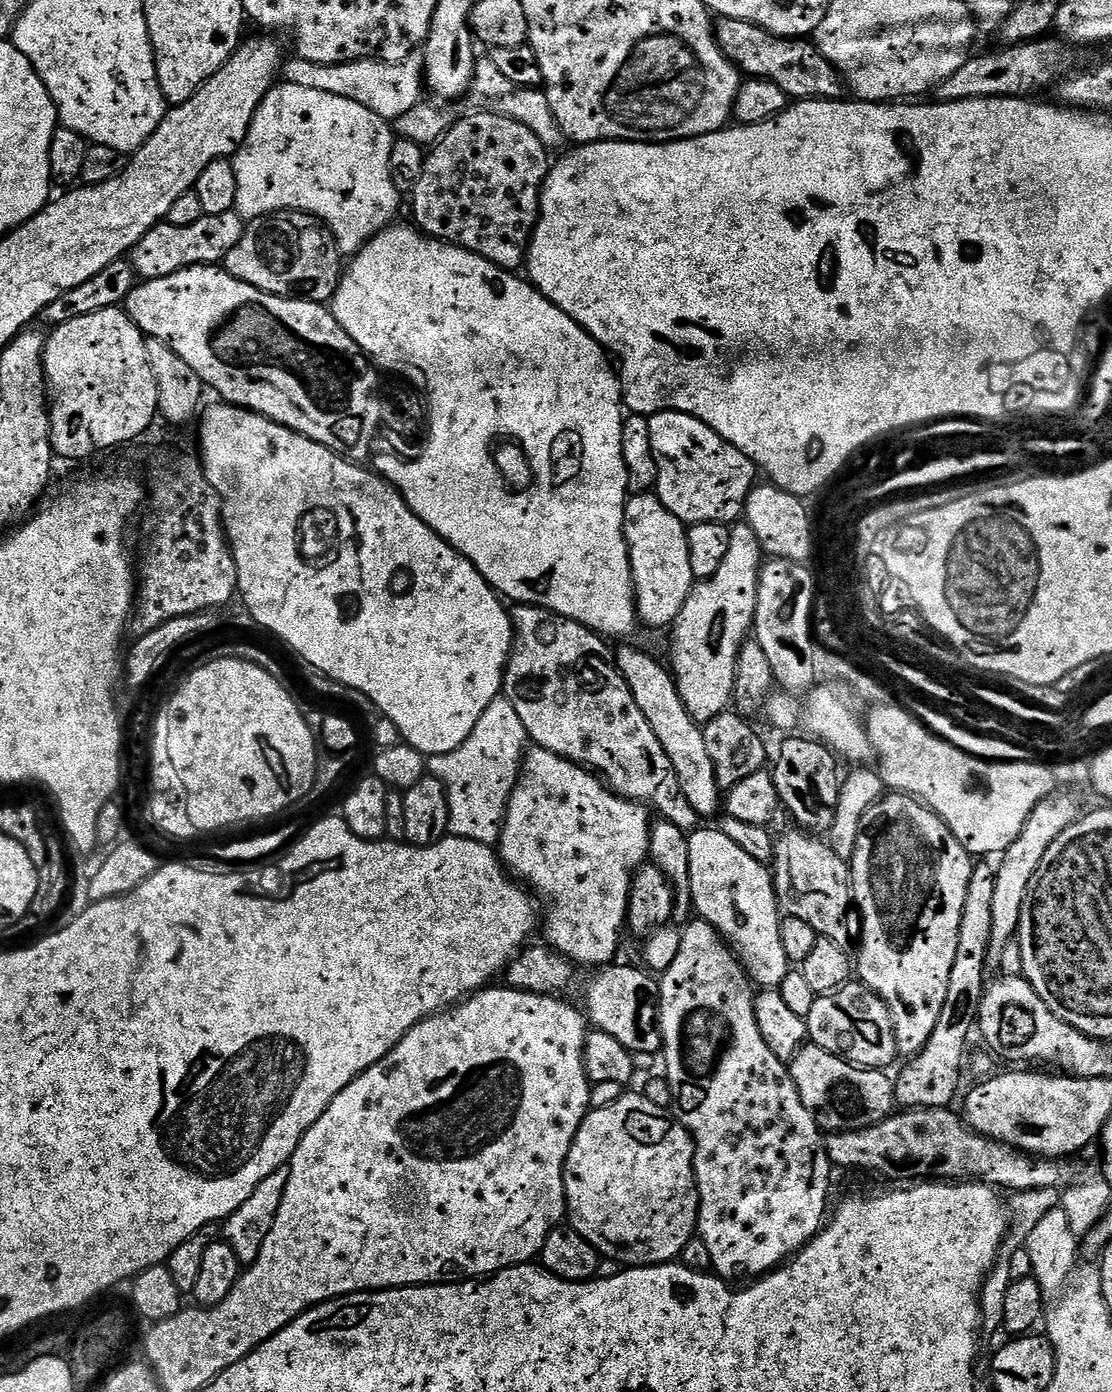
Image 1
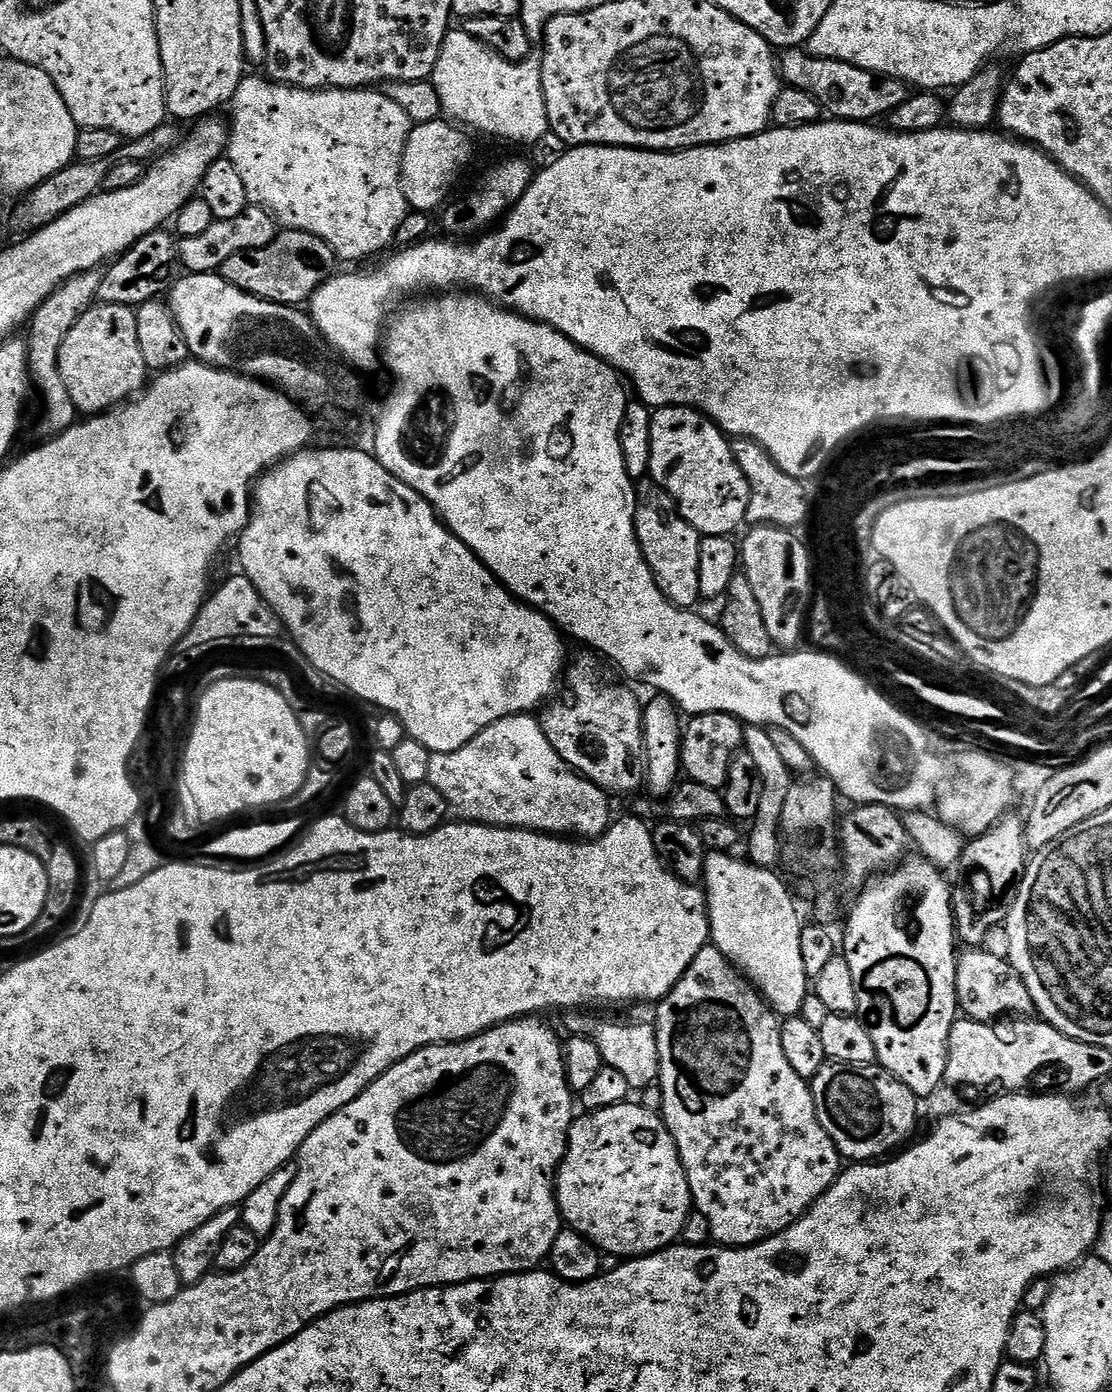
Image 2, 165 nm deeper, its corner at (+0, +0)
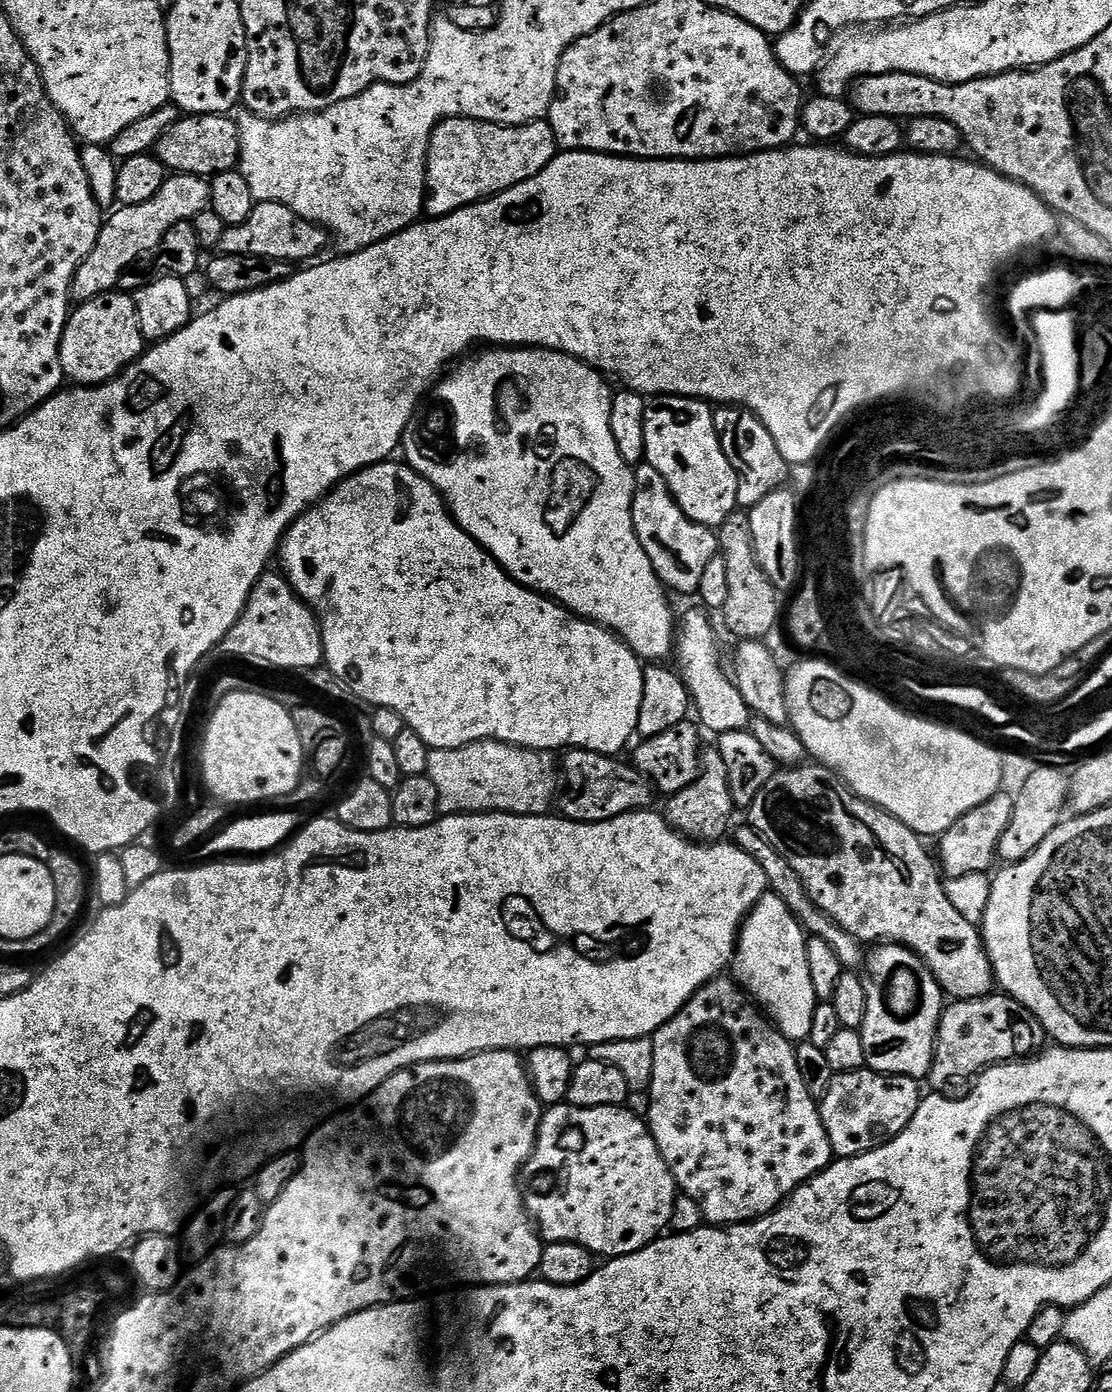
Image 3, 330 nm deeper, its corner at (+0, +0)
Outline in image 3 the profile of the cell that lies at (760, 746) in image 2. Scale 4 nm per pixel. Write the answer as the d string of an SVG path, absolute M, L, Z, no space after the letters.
M703 609L690 610L685 616L681 617L678 631L677 642L674 646L675 659L677 669L684 680L684 684L688 688L688 692L693 699L693 705L701 727L705 731L712 731L713 735L719 736L722 733L745 731L751 725L752 711L749 705L742 698L742 694L737 690L735 681L722 670L722 662L720 660L720 648L716 638L716 632L708 618L709 613Z

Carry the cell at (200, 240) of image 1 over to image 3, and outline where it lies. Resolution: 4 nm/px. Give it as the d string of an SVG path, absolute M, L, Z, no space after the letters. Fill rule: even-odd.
M262 200L252 208L250 218L246 222L225 227L219 251L225 256L253 256L267 260L282 260L293 266L301 262L312 262L316 256L330 244L328 229L294 214L286 206L278 202ZM316 256L316 257L315 257ZM299 260L304 260L300 261Z

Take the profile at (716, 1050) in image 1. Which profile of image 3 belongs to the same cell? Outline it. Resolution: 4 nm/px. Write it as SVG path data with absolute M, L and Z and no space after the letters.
M717 978L711 980L704 988L699 988L687 1006L656 1031L656 1035L651 1037L651 1042L654 1046L654 1074L650 1089L652 1104L646 1113L648 1130L656 1140L662 1158L670 1166L679 1191L694 1198L694 1202L702 1206L702 1214L709 1225L748 1224L752 1220L760 1220L779 1208L799 1184L805 1184L811 1176L815 1176L832 1163L832 1144L828 1140L824 1123L820 1120L817 1101L808 1093L806 1082L798 1070L796 1048L761 1015L757 1005L745 995L735 979Z

